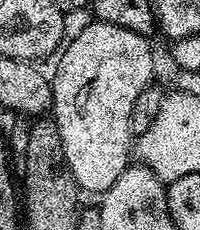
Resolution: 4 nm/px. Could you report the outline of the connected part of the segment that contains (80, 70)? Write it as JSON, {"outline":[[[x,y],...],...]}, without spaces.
{"outline":[[[92,22],[73,40],[70,38],[60,52],[57,72],[51,75],[51,115],[78,188],[103,193],[131,166],[131,109],[135,109],[135,97],[154,82],[153,47],[146,36],[131,29]]]}

